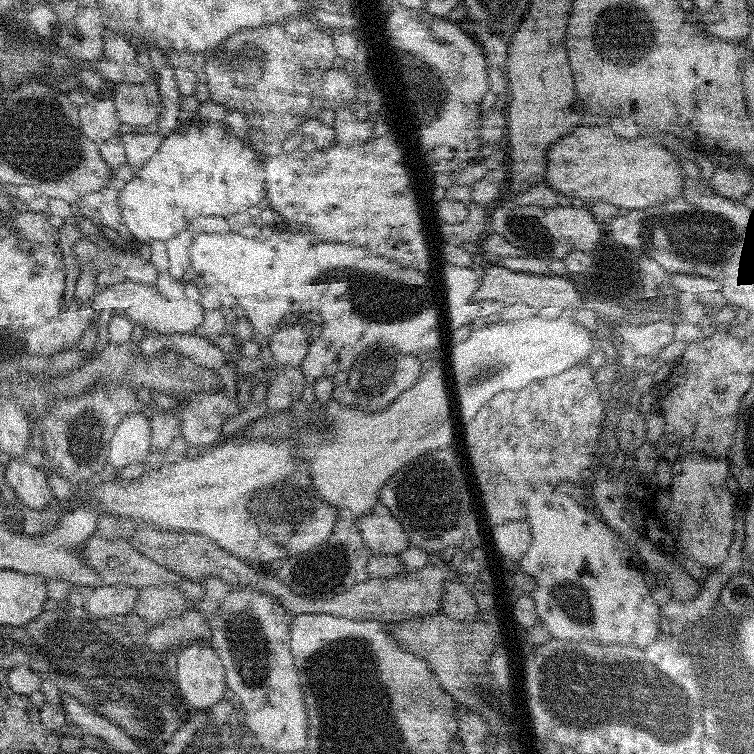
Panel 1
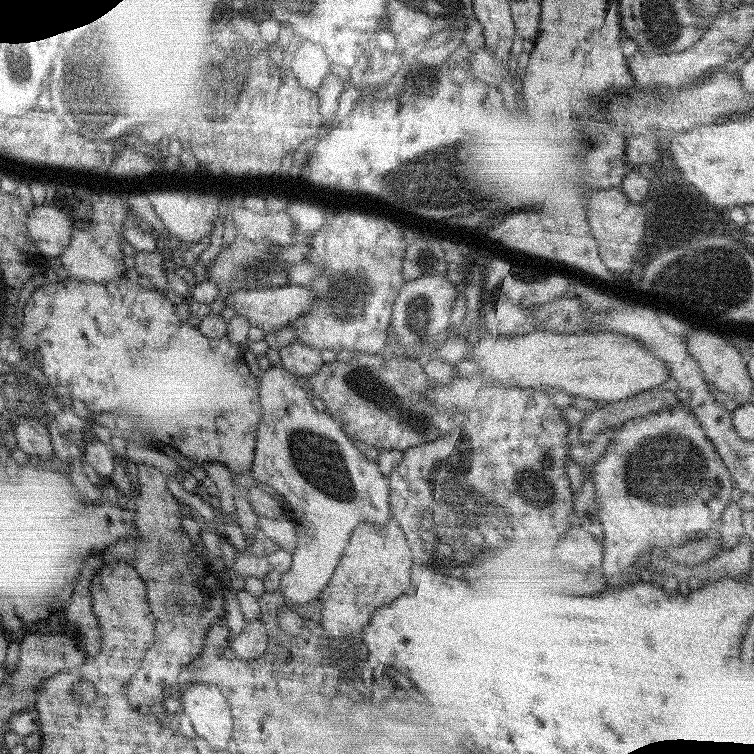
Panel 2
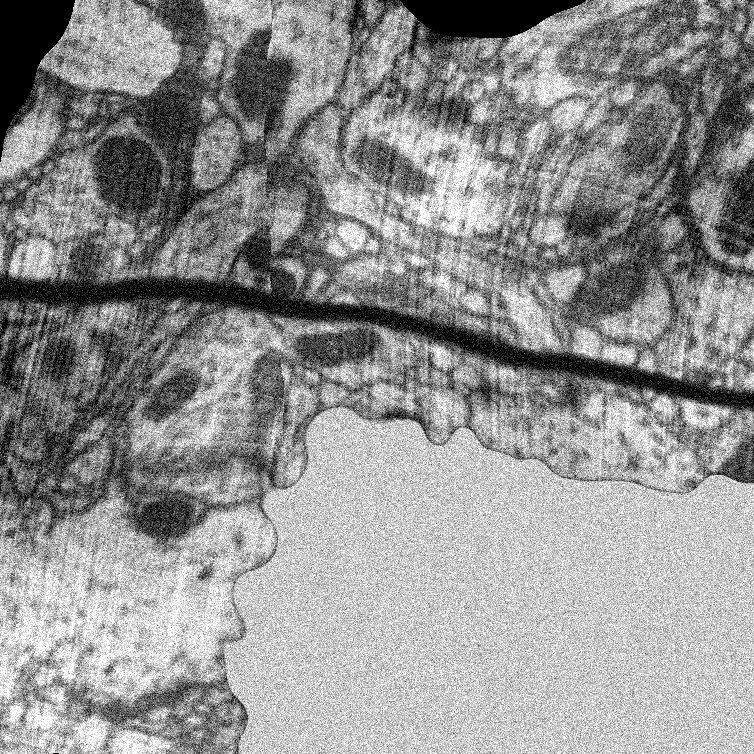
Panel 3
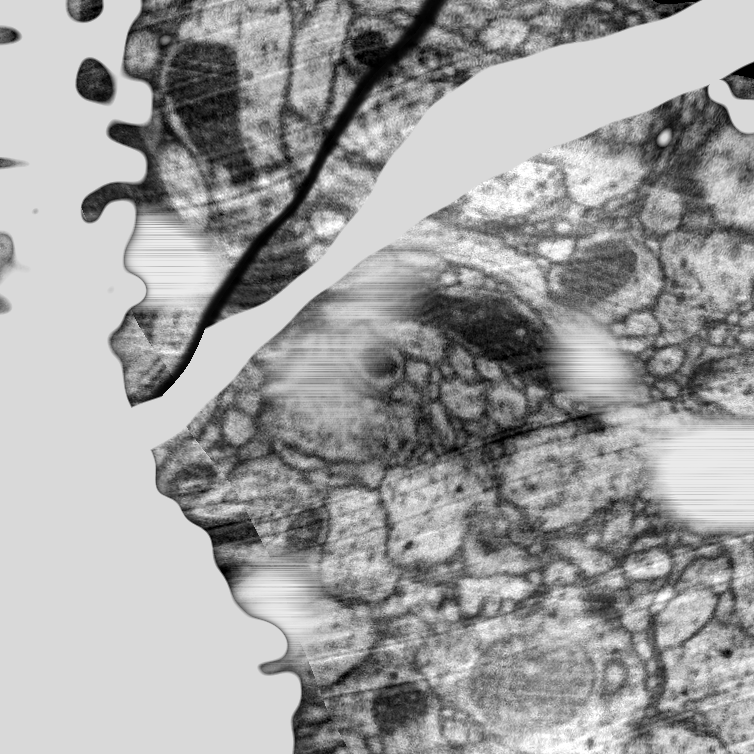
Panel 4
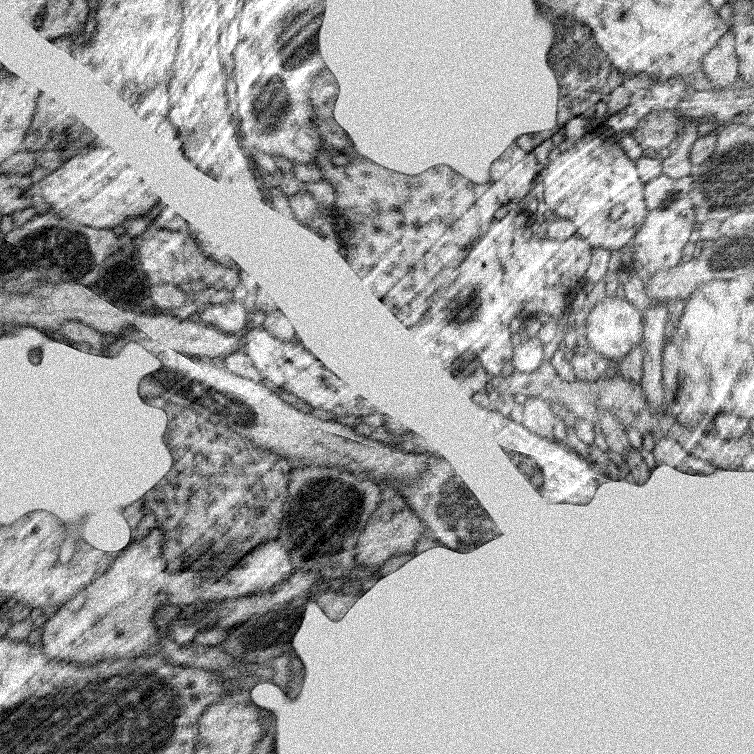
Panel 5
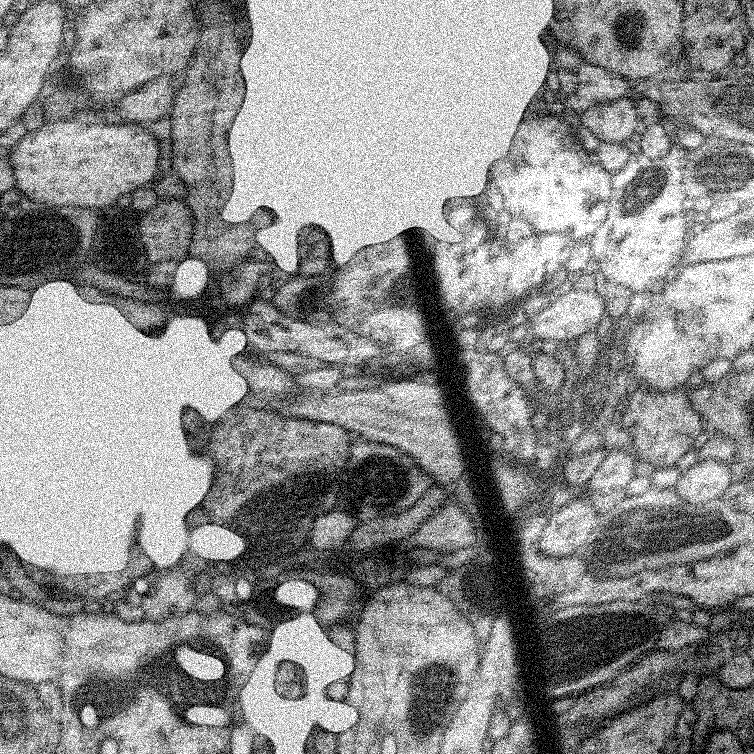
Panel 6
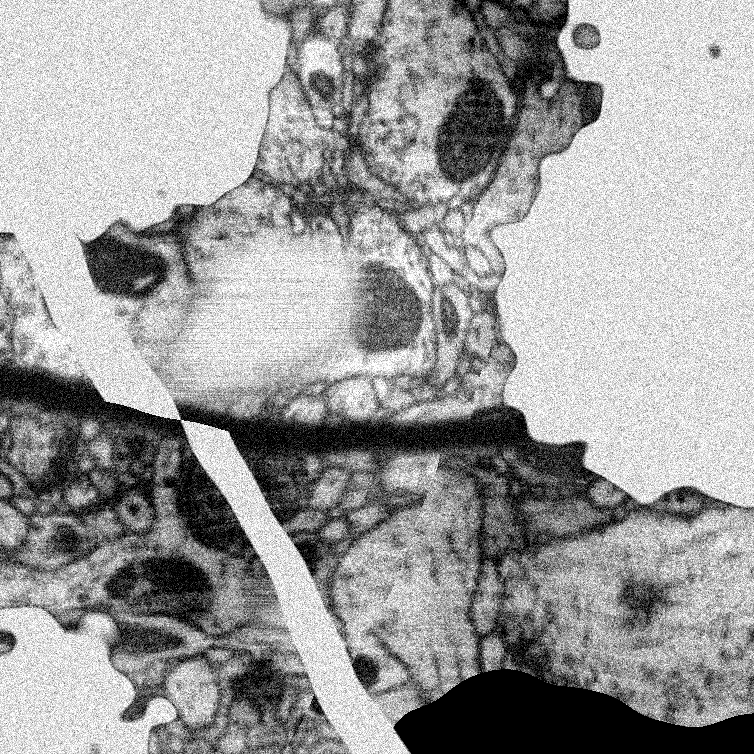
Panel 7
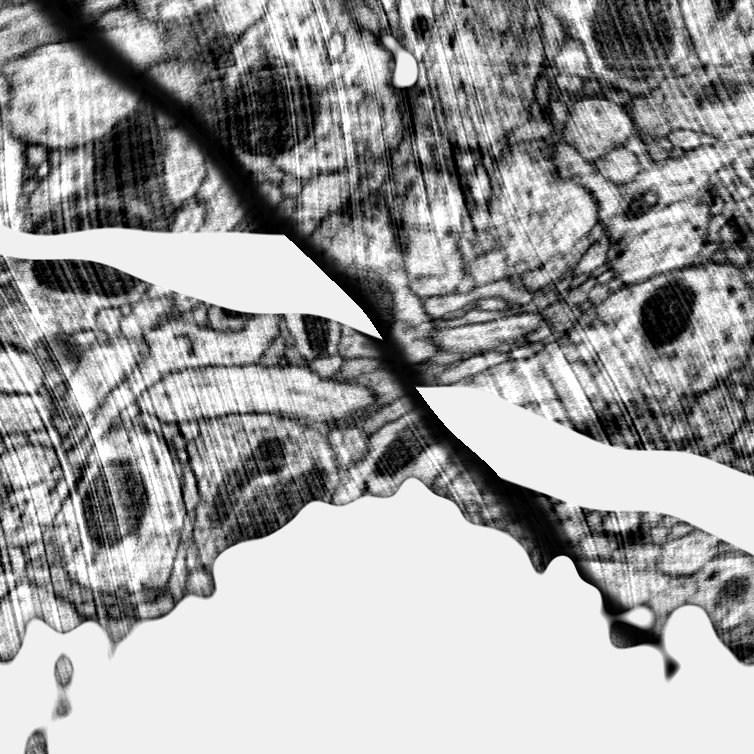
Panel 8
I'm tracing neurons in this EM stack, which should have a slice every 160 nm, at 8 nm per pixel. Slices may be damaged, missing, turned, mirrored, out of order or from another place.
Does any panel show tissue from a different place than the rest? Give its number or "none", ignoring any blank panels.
none

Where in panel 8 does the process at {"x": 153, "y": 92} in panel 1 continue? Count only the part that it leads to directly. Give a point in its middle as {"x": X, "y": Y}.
{"x": 598, "y": 125}

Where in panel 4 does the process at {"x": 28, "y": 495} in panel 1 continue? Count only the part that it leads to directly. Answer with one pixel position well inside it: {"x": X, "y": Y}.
{"x": 689, "y": 611}

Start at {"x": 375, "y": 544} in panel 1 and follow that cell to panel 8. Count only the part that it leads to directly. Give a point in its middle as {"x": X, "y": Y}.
{"x": 464, "y": 488}

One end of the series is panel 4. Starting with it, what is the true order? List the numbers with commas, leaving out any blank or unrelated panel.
4, 3, 2, 8, 7, 6, 5, 1

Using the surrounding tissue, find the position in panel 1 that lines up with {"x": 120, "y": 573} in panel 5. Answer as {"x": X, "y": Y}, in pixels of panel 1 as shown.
{"x": 585, "y": 548}

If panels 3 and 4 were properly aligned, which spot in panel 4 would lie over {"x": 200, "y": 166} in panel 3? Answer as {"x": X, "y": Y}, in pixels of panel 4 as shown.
{"x": 179, "y": 204}

